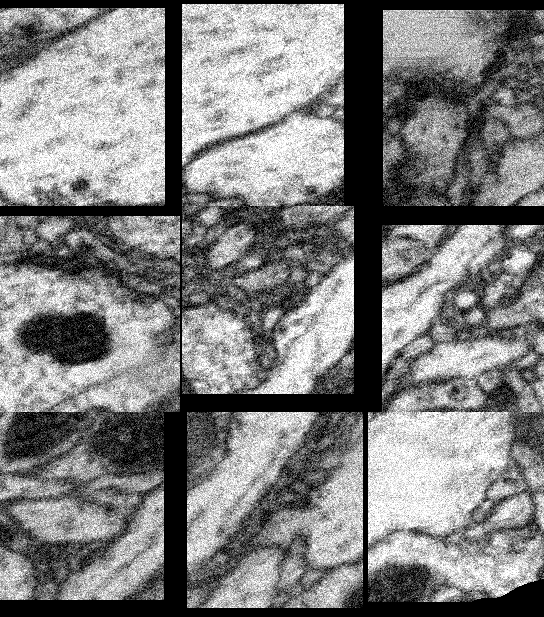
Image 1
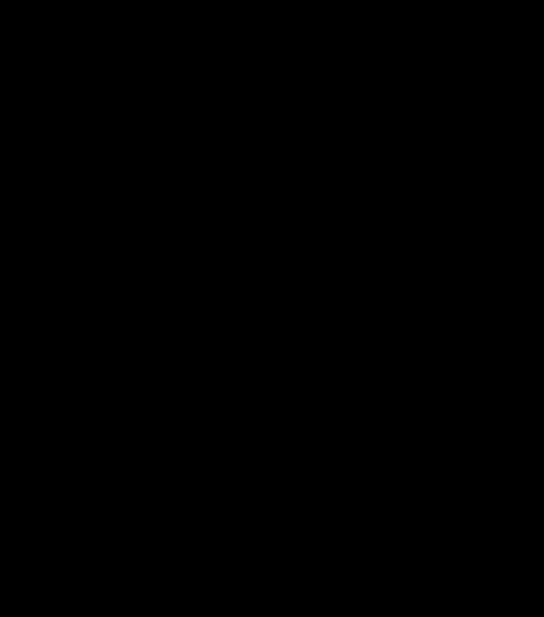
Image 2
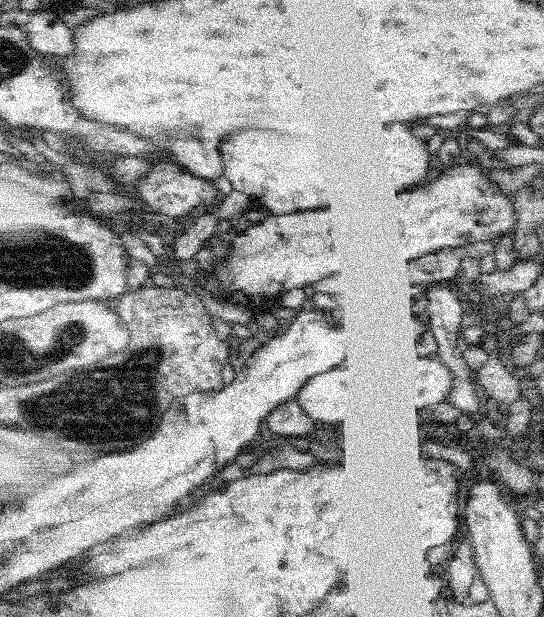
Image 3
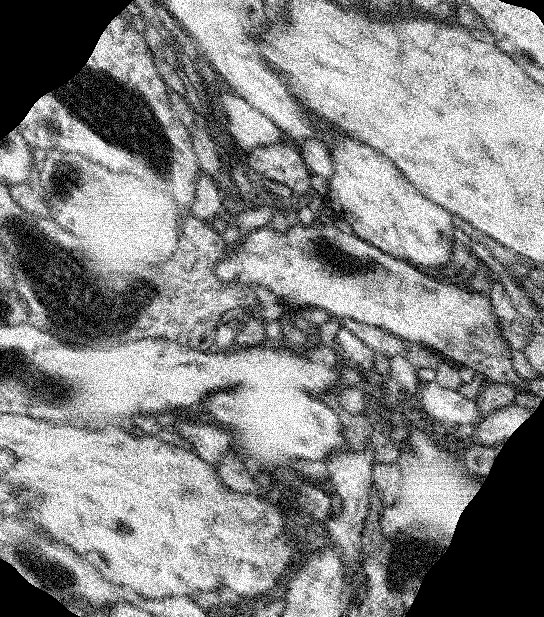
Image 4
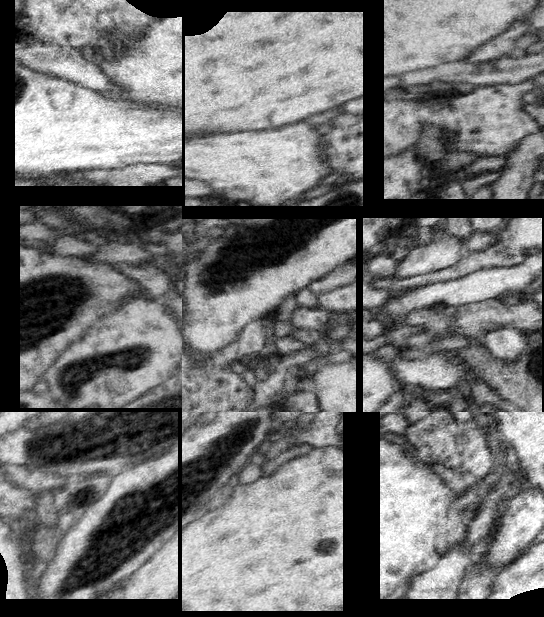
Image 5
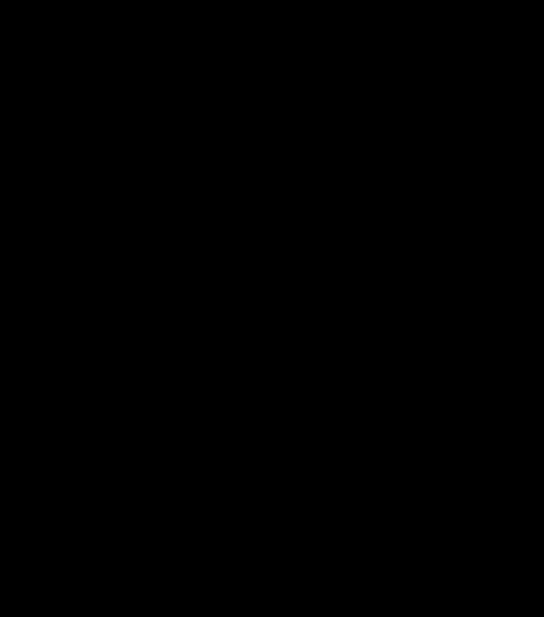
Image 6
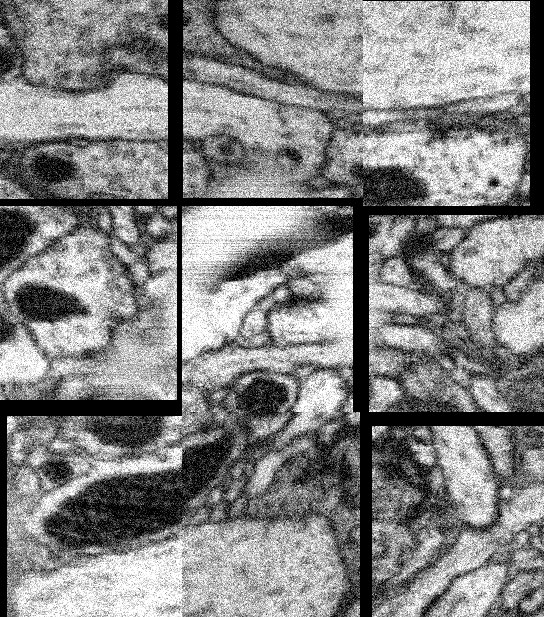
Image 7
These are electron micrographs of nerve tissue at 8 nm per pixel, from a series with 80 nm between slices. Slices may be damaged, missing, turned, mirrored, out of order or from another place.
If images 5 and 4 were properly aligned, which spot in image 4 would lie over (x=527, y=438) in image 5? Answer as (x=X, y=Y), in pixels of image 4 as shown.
(x=310, y=597)

